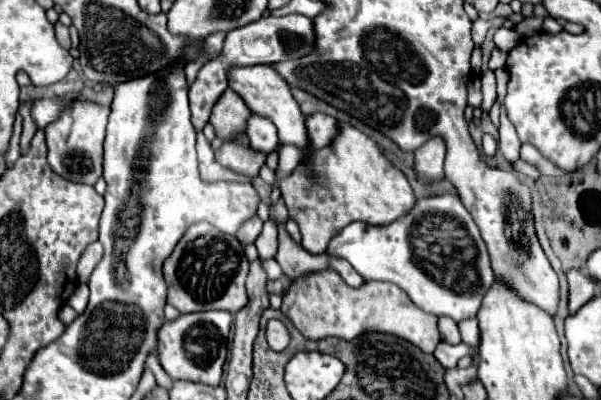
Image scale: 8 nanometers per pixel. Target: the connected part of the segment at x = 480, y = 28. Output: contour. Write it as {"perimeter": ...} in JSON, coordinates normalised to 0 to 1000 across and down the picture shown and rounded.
{"perimeter":[[[827,43],[820,53],[792,45],[792,50],[785,55],[785,100],[789,100],[789,110],[792,110],[792,115],[799,115],[799,110],[805,105],[805,95],[809,95],[812,70],[817,70],[822,60],[825,60],[825,55],[830,55],[830,70],[835,70],[839,53],[840,48],[837,43]]]}

